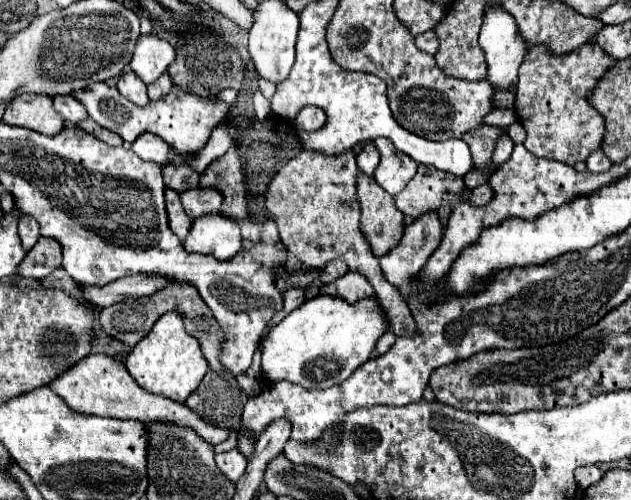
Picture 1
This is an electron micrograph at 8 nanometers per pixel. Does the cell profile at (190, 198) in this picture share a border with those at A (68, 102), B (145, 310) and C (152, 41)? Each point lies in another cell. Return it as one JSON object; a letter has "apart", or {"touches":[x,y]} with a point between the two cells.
{"A":"apart","B":"apart","C":"apart"}

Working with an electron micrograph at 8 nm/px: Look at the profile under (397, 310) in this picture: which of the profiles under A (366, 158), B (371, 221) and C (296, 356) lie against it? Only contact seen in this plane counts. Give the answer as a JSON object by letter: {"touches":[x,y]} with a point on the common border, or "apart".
{"A":{"touches":[356,163]},"B":{"touches":[359,219]},"C":{"touches":[383,309]}}

